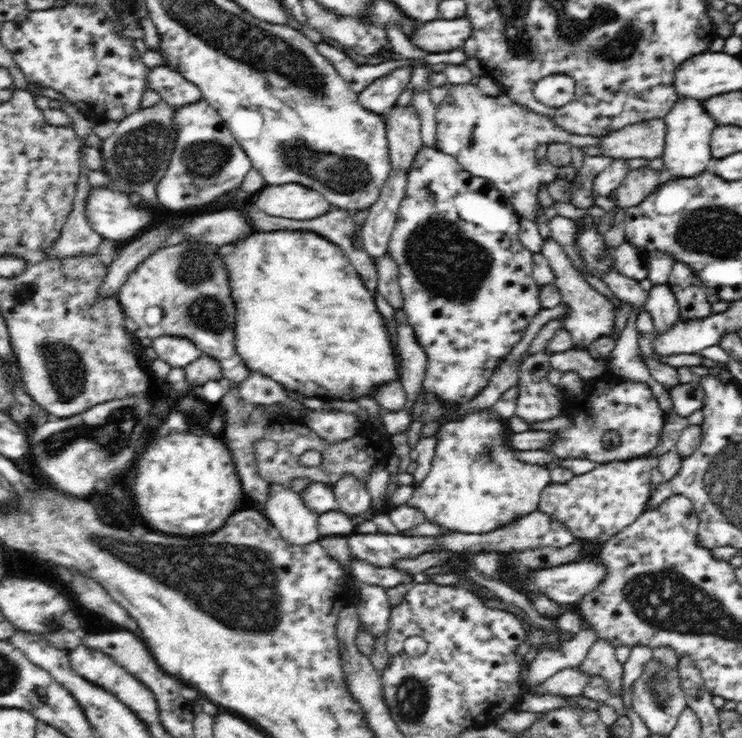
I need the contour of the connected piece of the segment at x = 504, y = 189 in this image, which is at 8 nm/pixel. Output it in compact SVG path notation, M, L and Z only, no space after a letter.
M463 83L453 85L436 109L436 144L444 154L451 154L472 176L490 180L496 188L511 200L519 218L529 218L537 222L540 210L538 190L547 186L558 176L559 167L550 164L548 159L538 159L536 150L542 143L566 143L582 148L597 146L600 136L578 136L566 132L546 115L538 114L511 100L506 94L487 96L480 92L477 85Z

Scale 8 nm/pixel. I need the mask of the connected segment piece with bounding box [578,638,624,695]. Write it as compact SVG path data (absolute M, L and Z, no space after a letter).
M597 638L592 644L578 669L590 675L599 674L605 678L611 695L618 694L622 690L624 667L614 655L614 646L603 638Z

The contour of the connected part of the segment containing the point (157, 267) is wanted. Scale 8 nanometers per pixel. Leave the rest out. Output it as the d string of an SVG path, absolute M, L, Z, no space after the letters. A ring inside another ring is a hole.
M184 242L157 250L128 275L116 296L128 324L140 335L152 339L158 336L190 339L203 355L216 360L236 354L234 324L230 324L234 322L234 304L216 246ZM153 306L162 309L162 320L149 327L144 316L147 308Z

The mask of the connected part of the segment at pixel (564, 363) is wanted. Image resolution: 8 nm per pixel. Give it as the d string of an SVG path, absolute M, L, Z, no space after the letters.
M585 350L550 353L547 365L562 372L577 372L584 379L594 379L608 371L604 360L597 360Z

